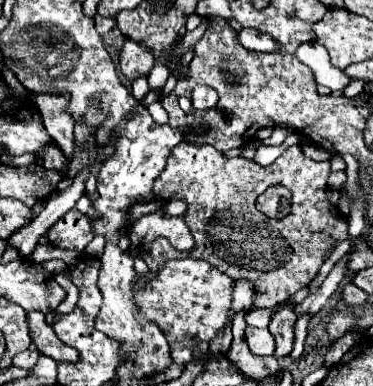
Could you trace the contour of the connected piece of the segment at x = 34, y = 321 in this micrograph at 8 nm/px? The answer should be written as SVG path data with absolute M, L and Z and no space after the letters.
M41 311L27 313L27 325L33 343L41 353L53 357L55 361L77 361L77 351L59 341L59 337L55 335L53 327L47 325L45 315Z

